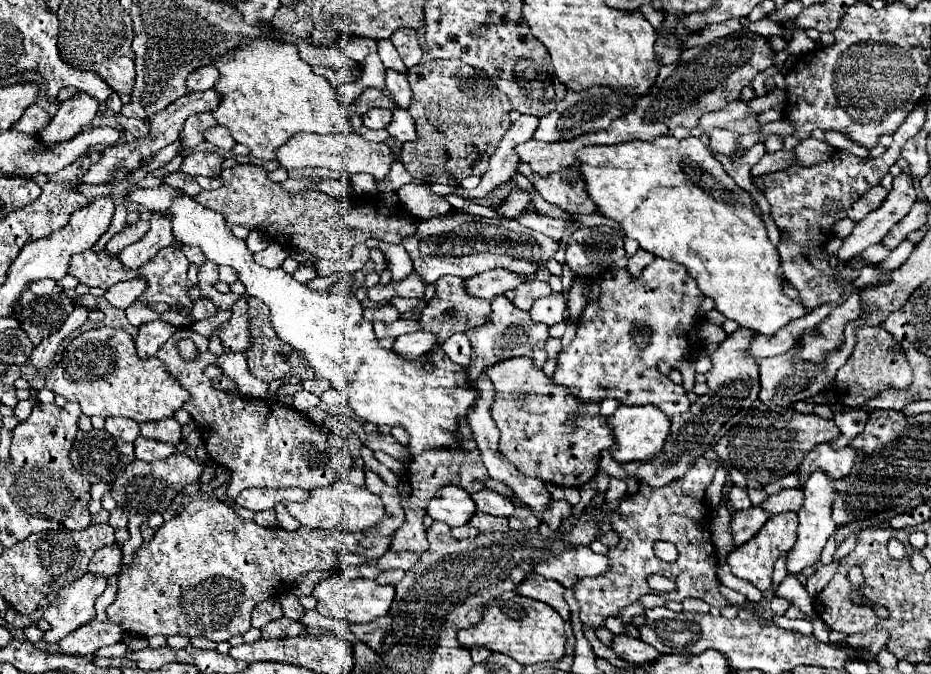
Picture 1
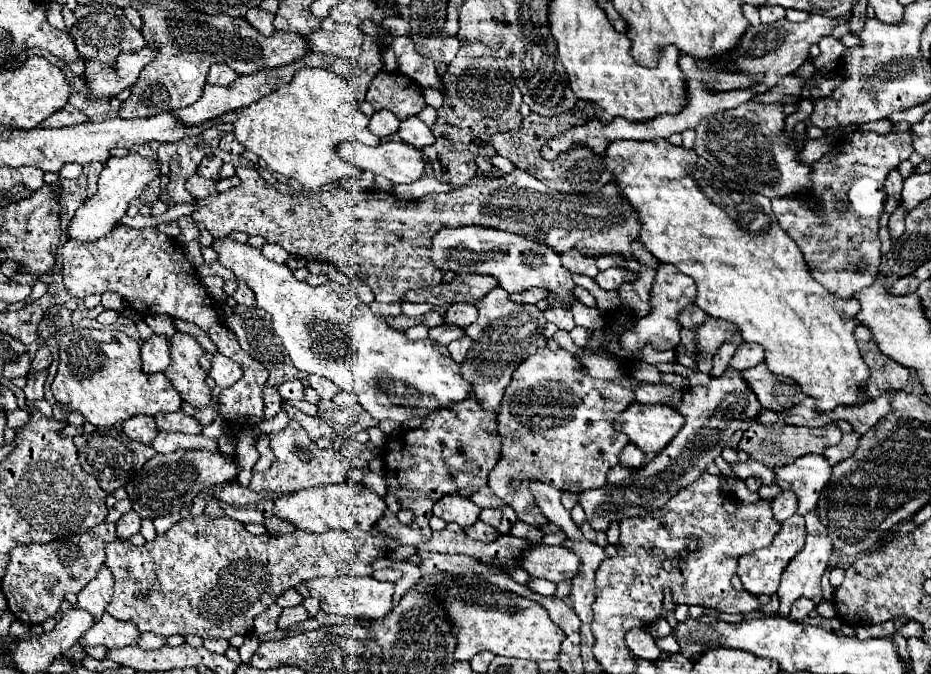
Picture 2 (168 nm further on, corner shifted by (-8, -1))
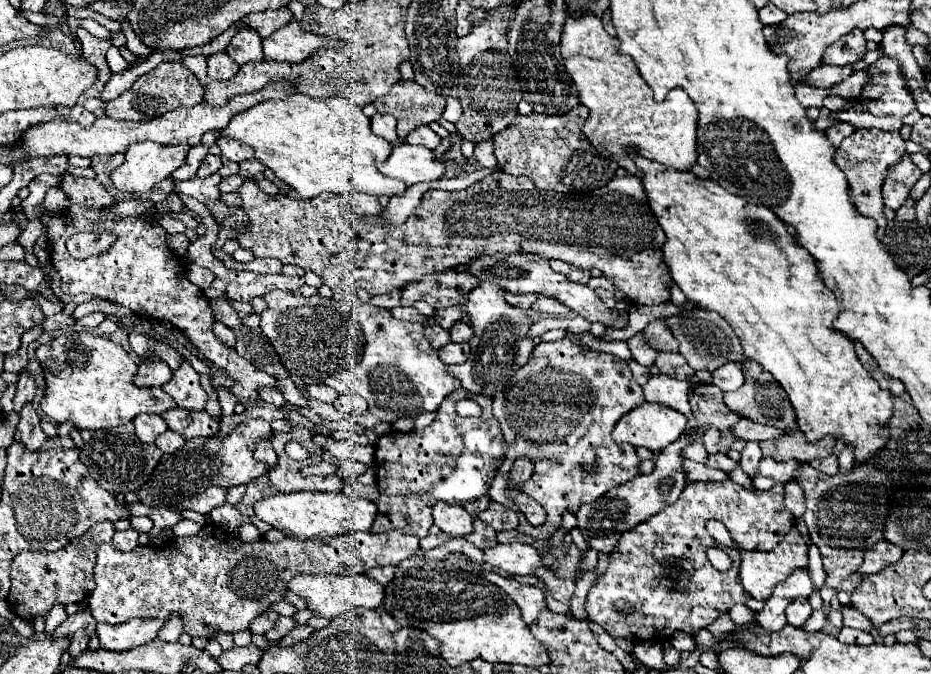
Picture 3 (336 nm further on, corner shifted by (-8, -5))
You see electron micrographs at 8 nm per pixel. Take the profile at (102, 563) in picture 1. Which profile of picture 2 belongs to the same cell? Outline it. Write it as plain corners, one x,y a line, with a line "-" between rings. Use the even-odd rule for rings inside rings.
106,566
98,570
98,576
78,594
78,602
74,608
86,610
92,614
94,622
98,622
112,598
112,574

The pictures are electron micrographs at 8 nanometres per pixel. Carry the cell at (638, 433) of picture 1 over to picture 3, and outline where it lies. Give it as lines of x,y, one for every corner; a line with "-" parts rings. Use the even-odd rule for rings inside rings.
644,402
618,420
612,438
616,442
628,442
632,446
660,452
664,446
680,438
686,430
686,422
688,418
682,412
662,404

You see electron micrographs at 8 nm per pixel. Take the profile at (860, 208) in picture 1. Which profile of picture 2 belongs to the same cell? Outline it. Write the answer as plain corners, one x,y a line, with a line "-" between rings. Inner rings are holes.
894,168
894,170
888,174
888,178
886,178
886,194
888,194
888,198
886,198
886,212
888,212
888,214
892,214
892,212
896,210
896,206
900,204
902,182
904,182
904,178
900,176
898,168

